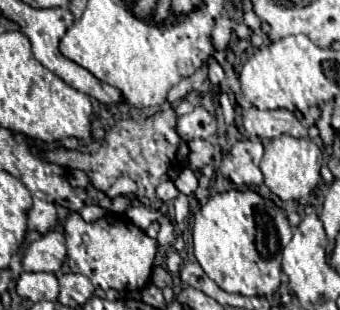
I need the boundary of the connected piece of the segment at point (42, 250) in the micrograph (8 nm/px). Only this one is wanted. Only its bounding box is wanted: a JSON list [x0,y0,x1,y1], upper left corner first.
[23,230,65,272]

